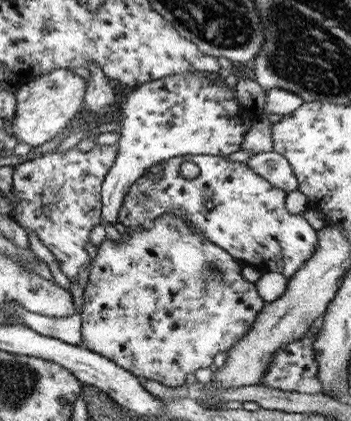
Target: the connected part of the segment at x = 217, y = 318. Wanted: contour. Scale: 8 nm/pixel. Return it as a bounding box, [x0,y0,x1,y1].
[78,215,264,387]

